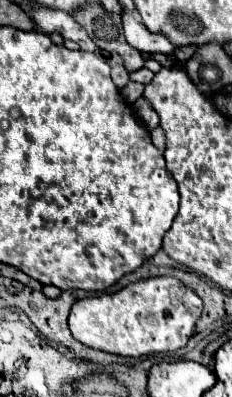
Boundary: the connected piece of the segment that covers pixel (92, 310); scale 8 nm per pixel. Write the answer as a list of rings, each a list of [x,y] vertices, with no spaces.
[[[149,277],[117,293],[87,297],[71,307],[69,329],[83,345],[123,357],[167,353],[183,347],[195,331],[203,301],[173,277]]]

